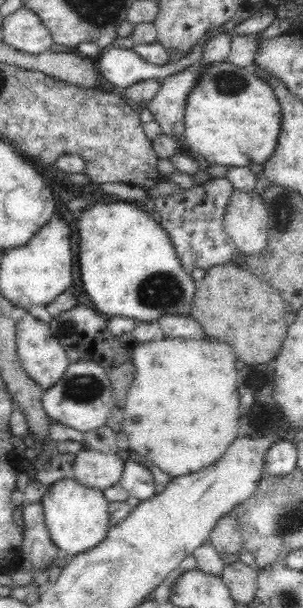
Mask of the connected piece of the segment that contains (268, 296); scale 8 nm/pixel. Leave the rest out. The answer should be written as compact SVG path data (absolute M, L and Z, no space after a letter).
M236 263L211 266L205 272L201 286L197 283L190 315L203 326L207 336L229 342L245 364L269 362L281 350L287 332L285 306L277 291Z

